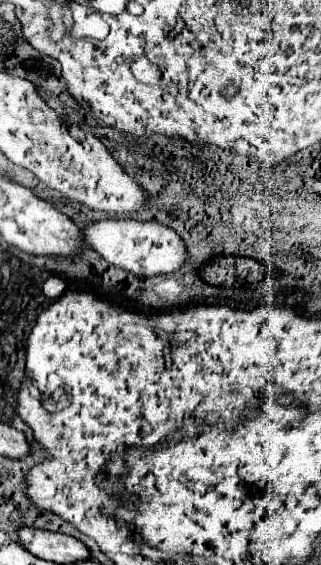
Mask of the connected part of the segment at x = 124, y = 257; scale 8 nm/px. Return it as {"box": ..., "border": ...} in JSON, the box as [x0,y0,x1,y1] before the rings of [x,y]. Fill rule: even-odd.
{"box":[83,220,189,276],"border":[[[103,220],[89,224],[83,230],[85,242],[95,248],[109,264],[123,268],[135,276],[165,276],[177,272],[187,260],[189,252],[183,240],[175,234],[175,230],[151,220],[151,222],[137,222],[137,220]]]}

